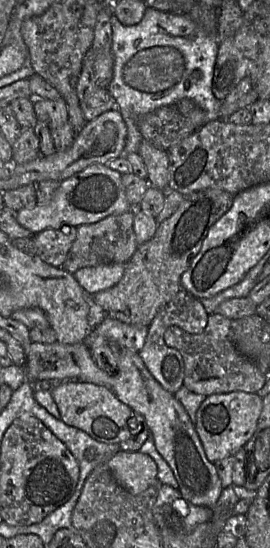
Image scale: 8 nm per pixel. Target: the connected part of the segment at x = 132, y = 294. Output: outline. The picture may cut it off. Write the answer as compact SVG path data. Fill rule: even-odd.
M204 189L184 196L178 209L158 224L155 235L138 245L117 284L95 293L85 290L89 306L88 324L91 329L106 319L149 327L161 308L182 289L182 274L201 249L208 230L230 209L235 197L221 189Z

